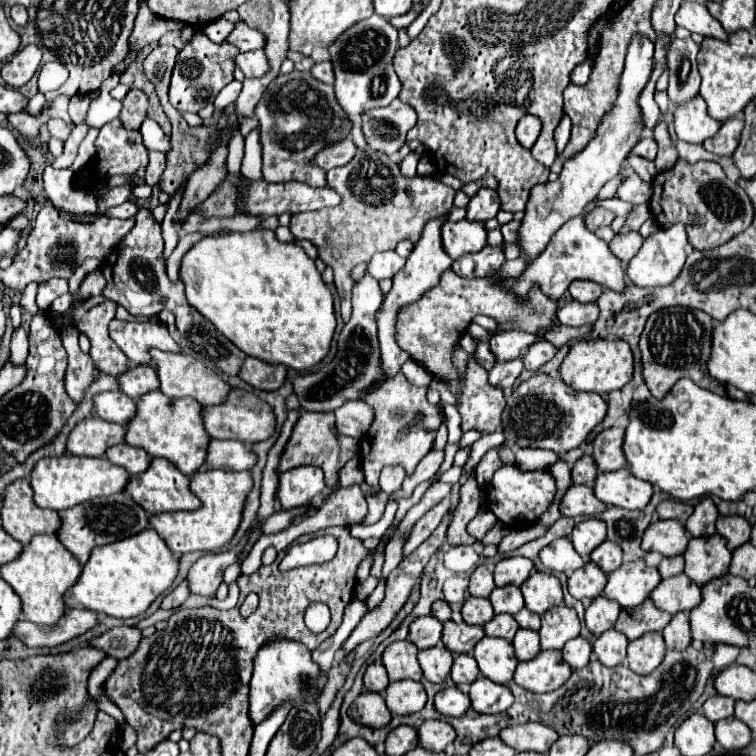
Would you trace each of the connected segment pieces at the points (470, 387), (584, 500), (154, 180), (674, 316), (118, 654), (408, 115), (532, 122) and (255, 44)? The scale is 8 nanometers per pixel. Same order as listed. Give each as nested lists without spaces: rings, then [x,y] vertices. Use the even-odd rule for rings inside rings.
[[[474,358],[468,362],[466,380],[462,386],[460,414],[462,414],[462,432],[494,432],[500,424],[500,414],[504,410],[502,390],[488,386],[488,372],[480,368]]]
[[[572,484],[560,502],[560,514],[570,516],[570,518],[574,518],[574,516],[590,518],[590,516],[600,514],[600,510],[606,510],[606,504],[600,502],[592,494],[592,488],[588,488],[588,486]]]
[[[148,150],[148,158],[150,158],[150,162],[148,162],[148,184],[150,186],[156,186],[158,184],[158,180],[160,180],[160,176],[162,176],[162,172],[164,172],[164,166],[166,166],[166,156],[160,156],[160,154],[156,154],[154,150]]]
[[[670,306],[650,314],[644,332],[640,336],[640,352],[642,352],[642,374],[648,390],[654,398],[664,398],[664,394],[676,384],[680,378],[692,378],[698,386],[724,394],[724,388],[708,374],[706,360],[710,354],[712,340],[712,318],[700,310]]]
[[[118,626],[118,628],[110,628],[100,636],[94,636],[90,640],[90,646],[106,652],[108,656],[114,656],[116,660],[126,658],[128,654],[132,654],[132,650],[136,650],[138,642],[140,642],[140,630],[138,628],[128,628],[128,626]]]
[[[394,100],[386,108],[362,114],[362,130],[372,150],[392,156],[406,142],[408,130],[416,124],[416,112],[402,100]]]
[[[524,114],[520,118],[518,126],[516,126],[516,138],[518,138],[518,142],[522,146],[526,146],[526,148],[532,148],[536,138],[538,138],[538,134],[540,134],[540,128],[542,128],[542,122],[536,116]]]
[[[238,20],[238,22],[234,22],[234,30],[232,30],[230,36],[226,38],[226,42],[234,44],[234,46],[236,46],[238,50],[242,50],[242,52],[248,52],[248,50],[262,48],[264,36],[262,36],[258,30],[250,28],[244,20]]]

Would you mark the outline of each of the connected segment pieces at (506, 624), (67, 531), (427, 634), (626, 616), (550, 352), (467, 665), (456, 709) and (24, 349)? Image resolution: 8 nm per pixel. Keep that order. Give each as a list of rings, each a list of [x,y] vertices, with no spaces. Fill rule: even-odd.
[[[496,614],[490,622],[484,624],[484,632],[488,636],[496,636],[496,638],[506,638],[512,640],[514,634],[518,632],[518,622],[514,620],[512,614]]]
[[[122,492],[80,502],[74,508],[62,510],[58,514],[60,514],[60,520],[62,520],[62,526],[58,530],[58,538],[78,558],[80,564],[84,564],[88,560],[94,546],[110,544],[110,542],[128,538],[132,534],[142,532],[148,526],[148,518],[146,518],[144,508],[138,506],[132,498],[124,496]]]
[[[420,616],[410,624],[408,640],[418,646],[418,650],[432,648],[440,642],[442,636],[442,622],[434,616]]]
[[[646,598],[640,606],[622,610],[614,628],[620,630],[622,634],[626,634],[628,640],[636,640],[646,632],[664,630],[664,626],[670,622],[670,618],[672,618],[672,614],[658,610],[654,606],[654,602],[650,598]]]
[[[536,340],[534,346],[528,346],[528,350],[522,356],[524,368],[526,370],[538,370],[542,364],[546,364],[548,360],[552,360],[552,356],[556,354],[556,346],[552,346],[550,342],[544,340]]]
[[[456,654],[452,664],[452,680],[456,684],[472,684],[480,676],[478,664],[472,654]]]
[[[452,686],[452,688],[438,692],[434,704],[442,716],[464,716],[466,710],[470,708],[470,698],[468,698],[468,694],[460,692],[458,688]]]
[[[18,326],[12,334],[12,344],[10,344],[10,350],[12,350],[12,362],[14,364],[22,364],[28,356],[28,334],[22,326]]]

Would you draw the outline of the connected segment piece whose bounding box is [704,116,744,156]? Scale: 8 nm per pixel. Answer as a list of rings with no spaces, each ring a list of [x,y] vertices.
[[[734,116],[734,118],[728,118],[720,130],[716,132],[716,136],[712,136],[706,144],[710,146],[704,146],[706,150],[718,154],[718,156],[732,156],[738,142],[740,142],[740,132],[744,128],[744,120],[742,116]]]

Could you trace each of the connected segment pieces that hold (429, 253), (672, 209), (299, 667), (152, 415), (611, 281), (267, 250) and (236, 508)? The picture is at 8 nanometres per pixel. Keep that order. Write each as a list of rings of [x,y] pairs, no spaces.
[[[446,216],[442,218],[436,218],[436,220],[430,220],[426,226],[424,226],[424,232],[422,232],[422,238],[416,242],[412,254],[408,256],[404,268],[392,278],[394,280],[394,286],[392,290],[386,294],[386,302],[378,314],[378,338],[380,338],[380,352],[382,352],[382,366],[384,366],[384,374],[386,378],[392,378],[400,366],[410,360],[410,356],[396,346],[396,340],[392,338],[392,330],[396,330],[396,320],[398,310],[410,302],[416,302],[428,288],[436,286],[436,282],[440,280],[440,276],[452,266],[452,258],[444,252],[442,248],[442,242],[440,242],[440,226],[442,222],[446,220]]]
[[[678,160],[672,168],[658,172],[652,182],[654,194],[650,200],[650,210],[660,228],[670,228],[676,222],[682,222],[688,232],[688,242],[694,248],[708,250],[720,246],[746,230],[752,222],[754,210],[746,192],[732,182],[720,164],[710,160],[700,160],[696,164]]]
[[[274,638],[258,650],[254,658],[254,674],[250,680],[250,714],[252,722],[258,724],[266,718],[278,704],[284,700],[308,700],[316,698],[324,686],[324,678],[320,678],[318,666],[310,658],[310,650],[290,638]]]
[[[152,390],[136,400],[136,414],[126,424],[126,444],[146,450],[150,456],[170,460],[186,476],[192,476],[206,458],[210,436],[202,426],[202,404],[192,398],[168,398],[160,390]]]
[[[580,216],[570,218],[552,236],[548,248],[514,280],[514,286],[510,288],[510,292],[516,294],[516,300],[520,304],[528,304],[528,292],[534,286],[538,286],[546,296],[550,296],[550,300],[556,302],[566,292],[566,288],[570,286],[572,280],[592,280],[592,282],[598,282],[604,288],[610,288],[616,292],[624,290],[624,286],[626,286],[622,264],[610,252],[610,248],[604,240],[600,240],[596,234],[586,230],[584,220]]]
[[[254,228],[250,232],[228,232],[228,234],[210,234],[206,238],[202,238],[198,244],[194,244],[182,258],[182,264],[180,264],[180,280],[184,282],[184,288],[186,288],[186,298],[188,298],[188,304],[198,310],[220,334],[224,334],[230,342],[234,342],[240,350],[244,350],[248,356],[254,356],[254,358],[260,358],[260,360],[266,360],[266,362],[274,362],[274,364],[284,364],[288,368],[294,368],[294,370],[308,370],[312,368],[314,364],[318,364],[330,350],[330,342],[332,342],[332,336],[334,336],[334,328],[336,328],[336,318],[334,318],[334,304],[332,304],[332,294],[330,290],[326,288],[324,280],[320,278],[316,266],[314,266],[314,260],[298,246],[298,244],[284,244],[276,238],[274,230],[268,230],[268,228]]]
[[[198,470],[190,478],[190,490],[202,502],[198,510],[192,512],[162,512],[150,518],[150,526],[162,536],[168,548],[180,556],[194,550],[214,552],[228,544],[240,524],[242,506],[246,494],[252,488],[252,478],[248,472],[226,472],[226,470]]]

